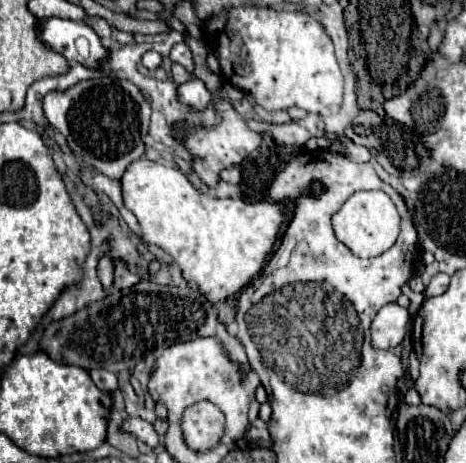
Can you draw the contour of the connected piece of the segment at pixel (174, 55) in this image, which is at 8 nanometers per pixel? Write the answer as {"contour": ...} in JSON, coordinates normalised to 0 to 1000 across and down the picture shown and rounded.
{"contour":[[[380,93],[380,97],[371,97],[371,106],[367,106],[367,119],[363,119],[363,127],[367,132],[376,132],[376,136],[388,136],[397,149],[406,149],[406,153],[414,153],[414,127],[410,127],[410,106],[397,97],[397,93]]]}

